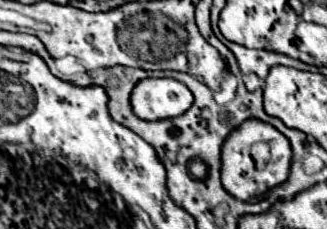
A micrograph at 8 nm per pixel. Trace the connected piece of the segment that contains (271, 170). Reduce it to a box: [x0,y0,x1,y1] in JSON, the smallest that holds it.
[220,119,292,201]

